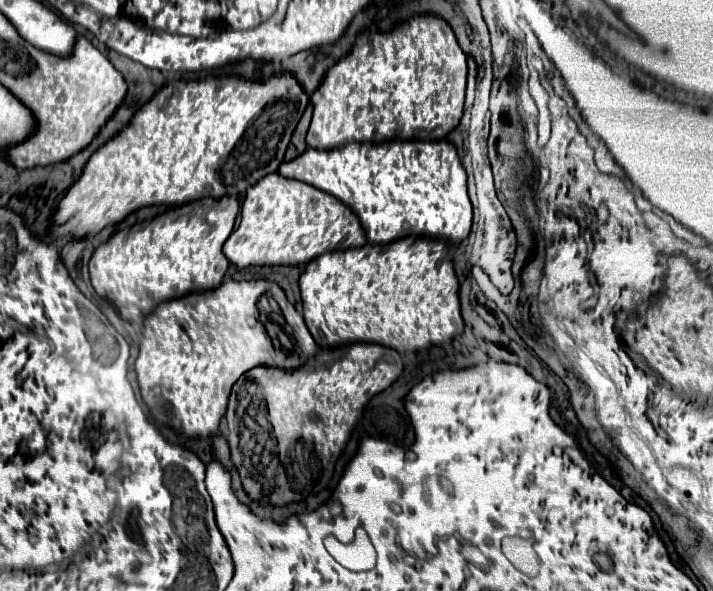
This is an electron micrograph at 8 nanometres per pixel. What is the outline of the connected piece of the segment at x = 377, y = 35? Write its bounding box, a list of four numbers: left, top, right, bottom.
[307,16,467,150]

